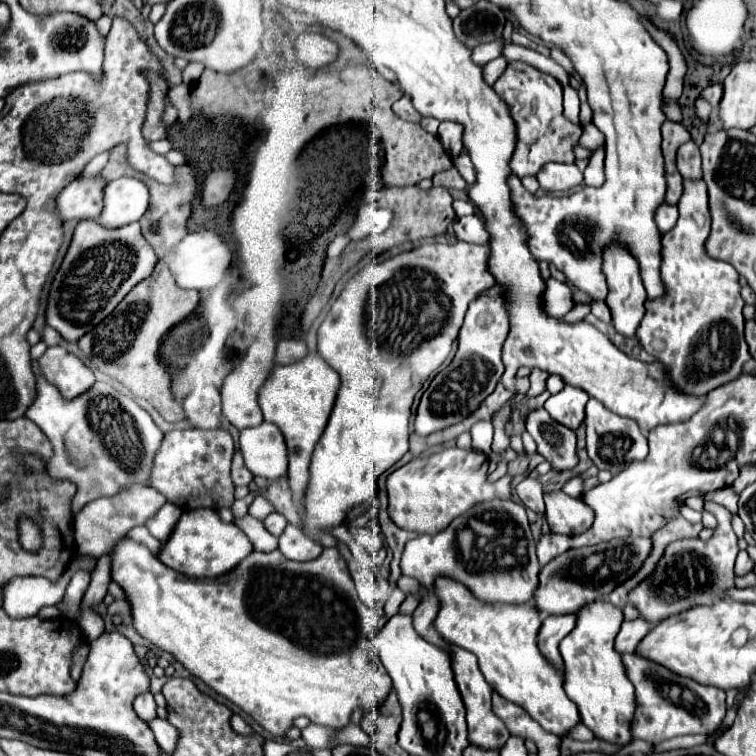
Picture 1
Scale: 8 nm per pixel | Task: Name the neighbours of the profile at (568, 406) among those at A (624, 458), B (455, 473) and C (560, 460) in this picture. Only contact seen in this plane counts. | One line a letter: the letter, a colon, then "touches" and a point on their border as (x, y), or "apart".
A: touches (584, 409)
B: apart
C: touches (557, 421)

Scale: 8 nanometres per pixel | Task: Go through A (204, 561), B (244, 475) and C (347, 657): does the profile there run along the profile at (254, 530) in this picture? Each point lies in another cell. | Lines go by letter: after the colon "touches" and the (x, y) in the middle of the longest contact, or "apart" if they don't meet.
A: touches (244, 533)
B: apart
C: touches (265, 550)

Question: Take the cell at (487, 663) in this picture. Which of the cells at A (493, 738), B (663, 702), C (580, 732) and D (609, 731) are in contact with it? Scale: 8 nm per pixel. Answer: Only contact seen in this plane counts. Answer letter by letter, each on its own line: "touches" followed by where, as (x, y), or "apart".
A: touches (477, 664)
B: apart
C: touches (571, 727)
D: touches (568, 696)

